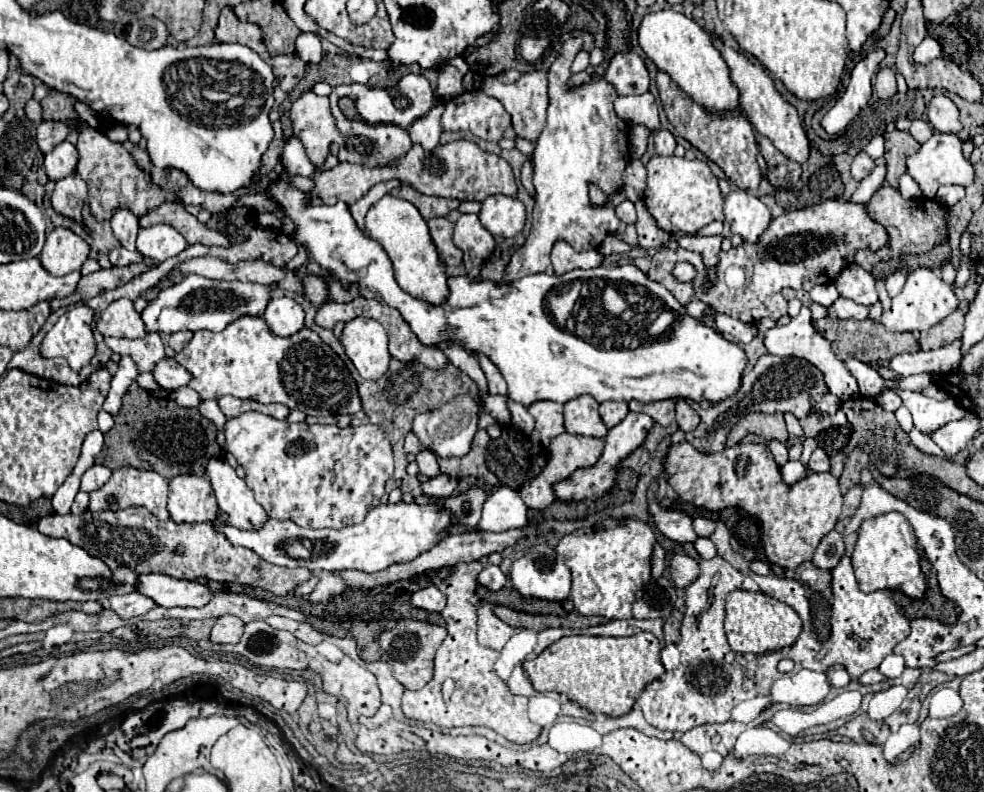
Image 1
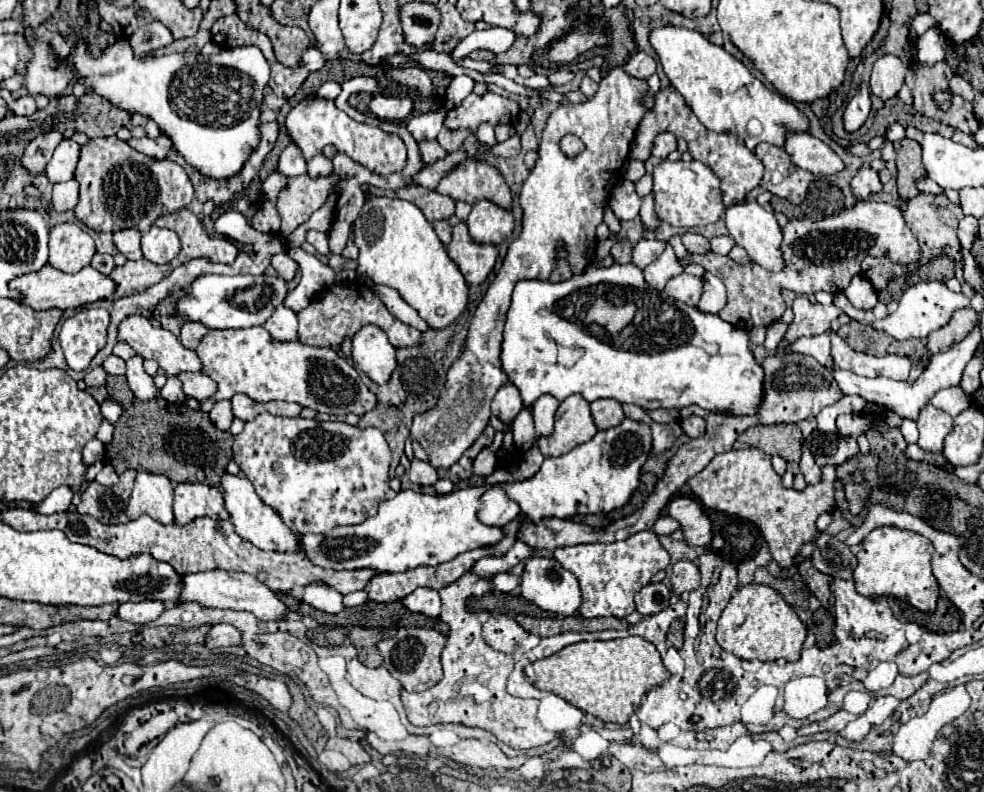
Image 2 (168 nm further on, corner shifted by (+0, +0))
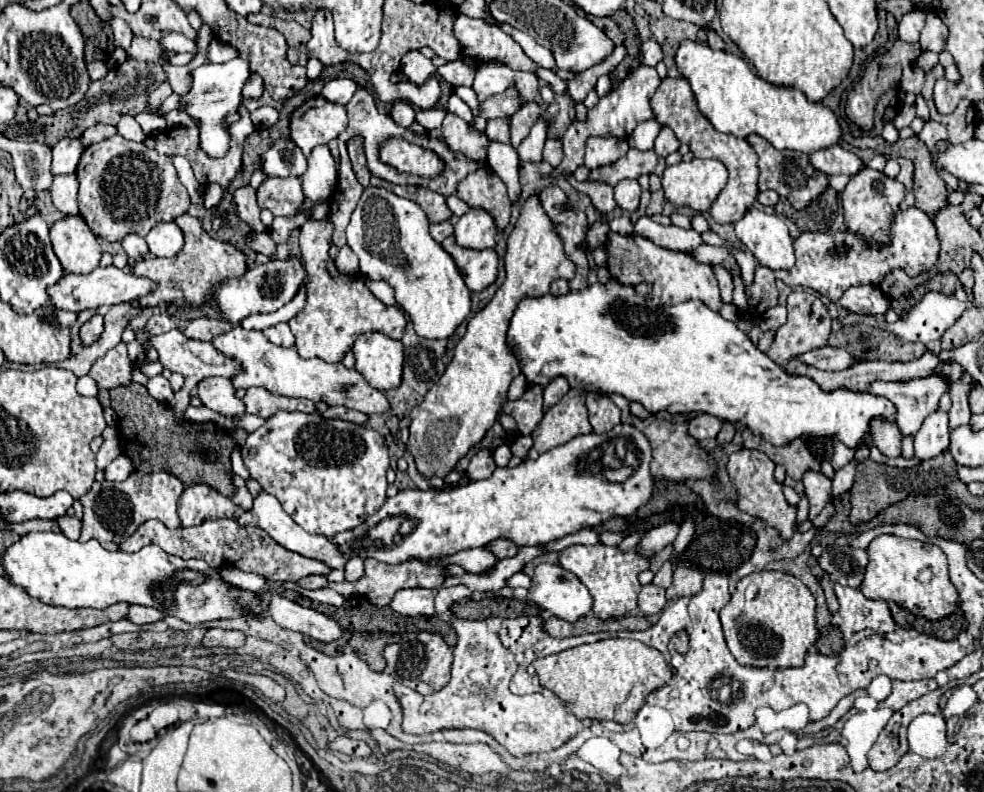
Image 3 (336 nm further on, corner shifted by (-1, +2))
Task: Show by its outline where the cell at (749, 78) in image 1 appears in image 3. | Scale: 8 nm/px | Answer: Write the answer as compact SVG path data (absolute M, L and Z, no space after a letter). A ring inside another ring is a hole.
M840 145L816 151L810 155L810 163L814 163L814 167L826 175L856 175L866 167L856 153Z

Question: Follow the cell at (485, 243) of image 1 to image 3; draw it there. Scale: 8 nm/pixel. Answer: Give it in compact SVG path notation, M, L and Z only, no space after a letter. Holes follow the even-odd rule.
M446 237L442 241L446 253L452 255L466 287L470 291L484 291L488 285L496 281L498 275L498 255L494 249L466 249L456 245L454 237Z

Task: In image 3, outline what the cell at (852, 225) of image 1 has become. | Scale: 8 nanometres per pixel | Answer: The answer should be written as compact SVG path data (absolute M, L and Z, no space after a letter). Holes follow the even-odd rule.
M910 207L906 211L896 213L892 221L892 243L888 245L866 245L862 237L848 231L836 231L836 233L826 231L826 233L802 233L794 241L794 249L796 249L796 265L788 271L770 271L766 267L756 267L758 275L754 275L754 283L746 287L748 315L760 317L766 309L778 305L778 289L774 283L776 279L782 279L786 285L810 287L820 295L838 301L848 287L880 285L882 279L894 269L902 269L910 277L916 277L936 265L940 241L932 217L916 207Z

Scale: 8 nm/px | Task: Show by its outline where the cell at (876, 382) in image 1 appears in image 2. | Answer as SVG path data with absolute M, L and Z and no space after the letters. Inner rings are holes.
M927 403L921 413L919 413L919 419L917 419L917 427L919 427L919 441L917 445L925 451L933 451L933 453L939 453L943 447L937 447L943 443L945 435L949 433L953 425L953 419L949 413L933 407L931 403ZM931 445L931 447L925 447Z

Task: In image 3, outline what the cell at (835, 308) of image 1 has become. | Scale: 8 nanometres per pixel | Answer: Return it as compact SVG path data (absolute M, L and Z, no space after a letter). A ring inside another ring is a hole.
M792 291L788 295L786 307L788 307L788 321L776 331L776 337L768 349L768 357L778 365L786 365L790 361L790 357L800 355L802 351L812 351L812 349L824 347L828 343L830 323L832 323L826 305L814 293Z

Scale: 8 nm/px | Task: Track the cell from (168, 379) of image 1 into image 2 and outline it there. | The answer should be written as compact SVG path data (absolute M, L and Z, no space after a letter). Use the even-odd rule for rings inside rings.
M187 371L187 373L179 373L177 379L183 383L183 391L187 397L193 397L197 401L205 401L207 397L213 395L213 379L203 375L203 373L193 373L193 371Z

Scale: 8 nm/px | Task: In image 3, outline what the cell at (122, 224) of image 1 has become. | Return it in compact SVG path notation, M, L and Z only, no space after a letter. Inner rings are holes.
M130 233L130 235L124 237L122 247L124 247L124 251L128 253L128 257L132 257L132 259L136 259L136 261L142 261L142 259L148 255L148 251L150 251L146 239L140 237L140 235L134 235L134 233Z

